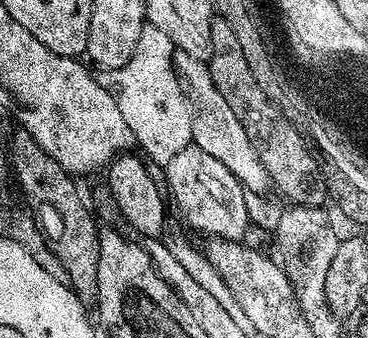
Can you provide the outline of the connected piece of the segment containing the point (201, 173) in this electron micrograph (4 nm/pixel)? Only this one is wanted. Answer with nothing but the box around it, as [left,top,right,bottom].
[164,145,251,241]

